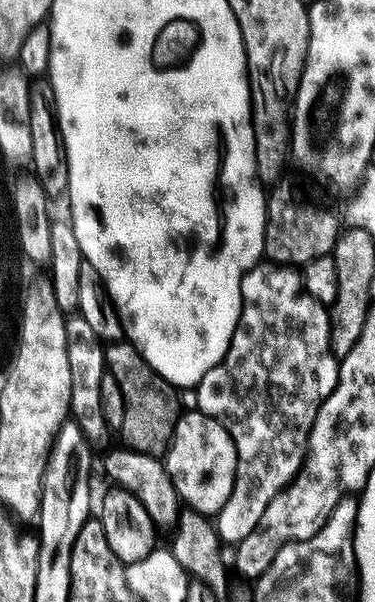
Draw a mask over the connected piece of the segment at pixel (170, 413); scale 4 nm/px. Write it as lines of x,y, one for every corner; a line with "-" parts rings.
127,340
107,344
104,353
107,370
114,376
124,399
124,423
118,430
124,441
123,446
129,451
165,456
180,414
179,392
168,381
164,381
164,377
160,377
160,373
156,373
156,369
152,369

